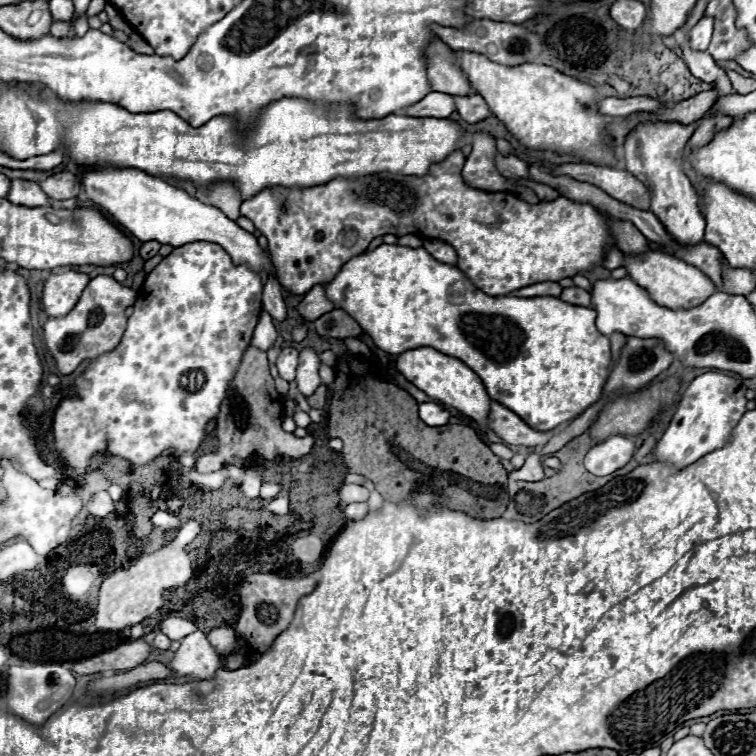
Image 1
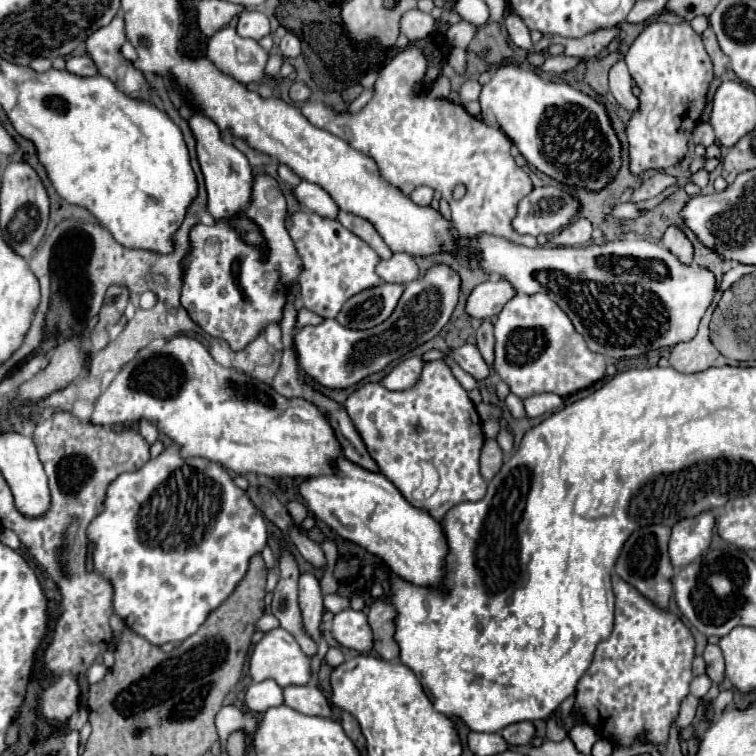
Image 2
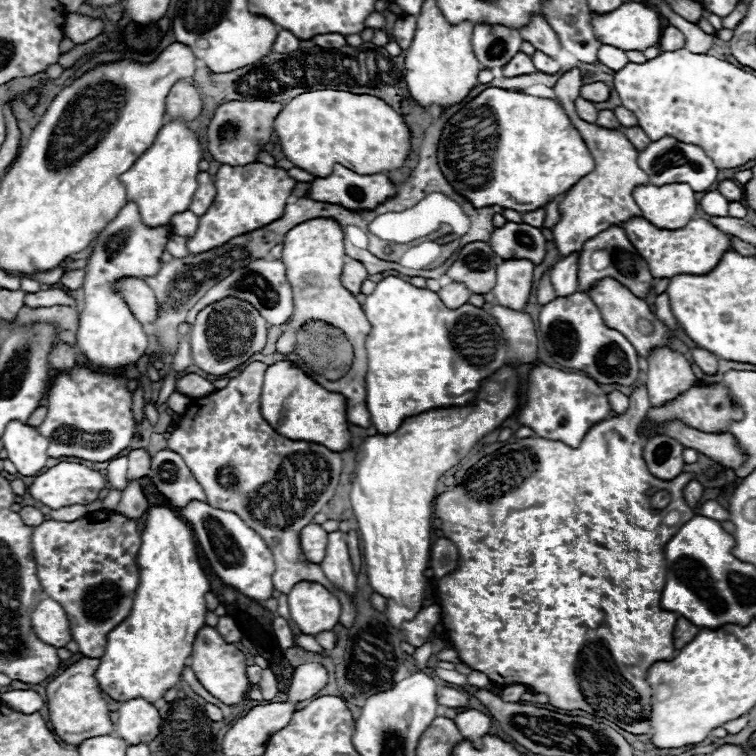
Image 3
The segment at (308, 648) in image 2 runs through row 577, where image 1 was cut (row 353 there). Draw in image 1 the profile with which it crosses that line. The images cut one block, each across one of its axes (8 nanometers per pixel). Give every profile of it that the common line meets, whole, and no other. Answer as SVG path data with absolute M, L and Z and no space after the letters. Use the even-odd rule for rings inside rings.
M282 348L278 362L276 362L276 368L278 368L280 378L292 382L296 368L298 368L298 350L296 348Z

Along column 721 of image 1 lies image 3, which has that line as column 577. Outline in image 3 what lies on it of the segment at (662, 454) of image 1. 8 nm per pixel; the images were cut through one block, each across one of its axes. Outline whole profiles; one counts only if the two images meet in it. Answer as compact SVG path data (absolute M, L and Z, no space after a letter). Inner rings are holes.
M538 364L528 374L526 402L518 412L518 422L532 428L540 438L558 440L572 448L578 448L586 432L594 424L610 418L610 412L612 408L608 402L608 394L602 390L602 386L596 380L592 380L590 376L570 374Z

